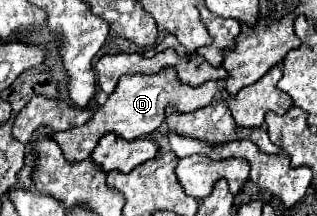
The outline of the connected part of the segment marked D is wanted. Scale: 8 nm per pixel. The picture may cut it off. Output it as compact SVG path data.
M163 68L157 74L131 74L131 76L123 76L117 82L115 92L107 98L107 102L103 106L99 106L95 110L91 120L87 120L83 126L75 126L65 132L53 132L51 138L63 148L67 162L83 162L91 156L97 142L105 134L115 132L119 138L125 138L125 140L143 138L161 126L161 122L165 120L167 106L177 108L177 112L179 110L189 112L189 110L197 108L197 102L201 102L201 98L195 100L193 88L181 84L177 80L175 70L171 70L171 68Z

